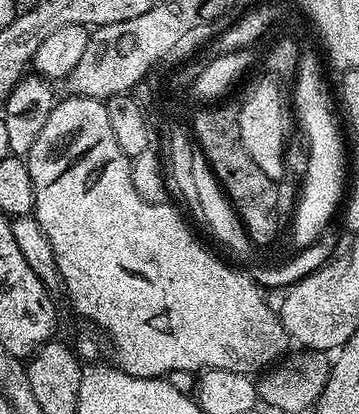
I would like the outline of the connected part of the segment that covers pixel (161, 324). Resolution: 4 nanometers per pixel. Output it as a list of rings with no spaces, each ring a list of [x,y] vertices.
[[[68,94],[65,97],[64,101],[61,99],[54,104],[45,126],[39,131],[38,138],[35,139],[26,155],[30,182],[34,186],[32,212],[38,226],[42,226],[43,233],[50,240],[50,250],[54,252],[54,262],[58,264],[63,295],[68,295],[73,310],[84,319],[84,322],[99,329],[106,340],[106,335],[108,335],[108,340],[112,343],[112,352],[116,355],[115,367],[127,376],[154,380],[167,377],[172,374],[168,372],[172,371],[196,374],[206,368],[217,368],[218,370],[230,370],[231,372],[245,374],[260,374],[269,366],[275,365],[289,351],[290,337],[287,330],[282,326],[277,309],[273,305],[271,308],[264,301],[265,293],[260,285],[252,279],[247,271],[239,272],[238,269],[223,264],[218,257],[211,256],[196,241],[196,236],[188,229],[187,222],[171,208],[171,203],[146,202],[142,198],[142,194],[138,194],[138,190],[134,190],[134,182],[130,178],[132,161],[126,154],[122,154],[122,146],[118,146],[118,142],[114,138],[114,130],[110,127],[110,116],[106,114],[105,101],[95,100],[92,96]]]

